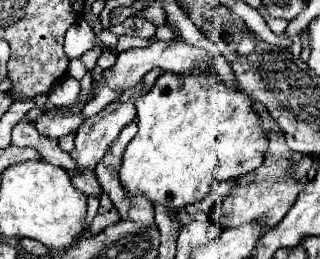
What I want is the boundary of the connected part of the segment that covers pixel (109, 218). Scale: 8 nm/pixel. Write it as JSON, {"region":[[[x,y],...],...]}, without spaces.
{"region":[[[103,192],[99,212],[97,212],[97,216],[93,218],[93,222],[91,222],[91,226],[89,226],[89,232],[91,232],[91,234],[97,234],[97,232],[101,232],[103,228],[107,228],[109,224],[115,224],[115,222],[119,222],[119,220],[121,220],[121,216],[119,216],[117,208],[111,204],[109,196]]]}

